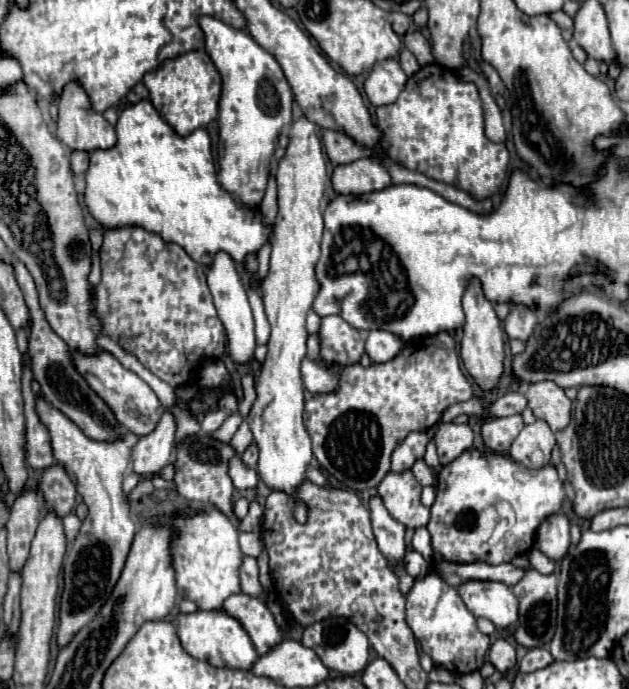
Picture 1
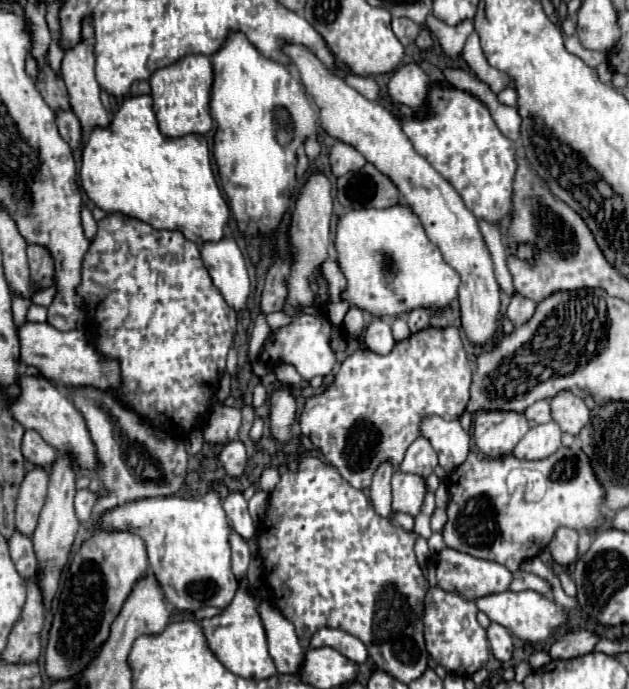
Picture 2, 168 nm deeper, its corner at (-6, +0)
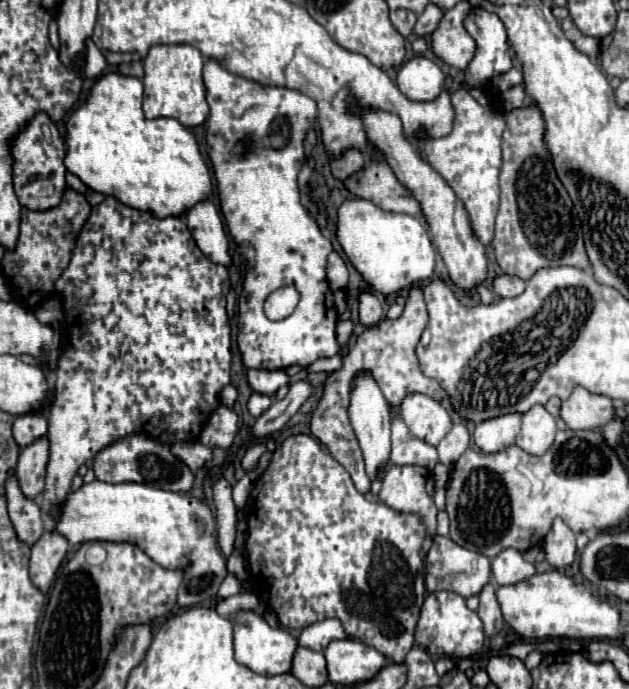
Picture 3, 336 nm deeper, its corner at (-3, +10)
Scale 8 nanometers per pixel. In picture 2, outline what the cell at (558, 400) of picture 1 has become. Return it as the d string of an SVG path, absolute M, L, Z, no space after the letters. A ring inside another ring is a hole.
M560 391L558 395L554 395L554 399L550 399L550 409L552 419L560 425L560 429L572 435L578 435L578 431L590 419L590 411L584 401L570 391Z

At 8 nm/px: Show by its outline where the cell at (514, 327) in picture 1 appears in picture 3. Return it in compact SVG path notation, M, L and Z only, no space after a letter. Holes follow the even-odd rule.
M497 275L493 279L493 291L499 297L515 297L525 291L525 281L515 275Z

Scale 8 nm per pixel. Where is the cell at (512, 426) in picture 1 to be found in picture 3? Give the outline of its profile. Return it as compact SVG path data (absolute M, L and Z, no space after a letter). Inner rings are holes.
M501 415L489 421L483 421L475 427L475 445L483 453L499 453L515 443L515 437L521 429L521 415Z

